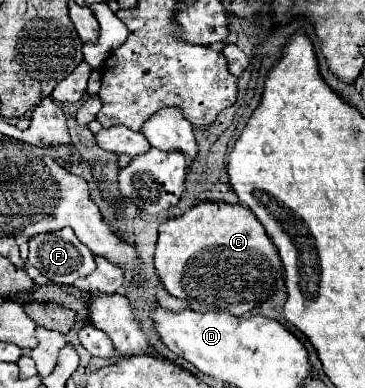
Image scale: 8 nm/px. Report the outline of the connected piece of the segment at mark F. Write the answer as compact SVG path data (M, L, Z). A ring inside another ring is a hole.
M63 228L49 234L39 234L29 240L29 258L27 262L35 266L43 276L55 284L73 284L79 278L85 278L95 270L95 258L91 250L75 236L71 228Z

